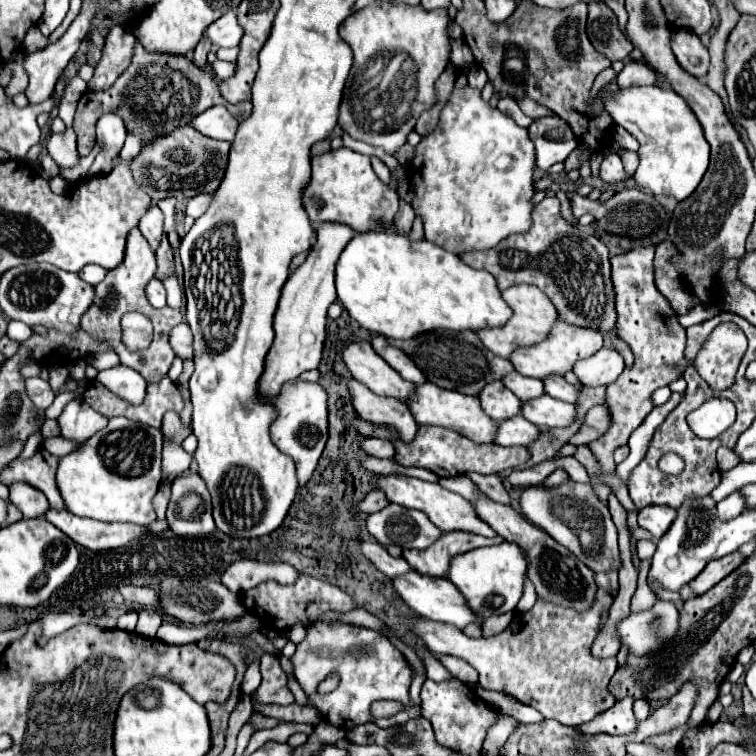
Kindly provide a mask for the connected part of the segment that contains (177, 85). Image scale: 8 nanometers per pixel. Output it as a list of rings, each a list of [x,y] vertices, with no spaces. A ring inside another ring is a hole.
[[[136,42],[132,64],[124,70],[124,74],[116,80],[116,84],[104,92],[88,90],[78,100],[74,130],[78,134],[80,156],[86,156],[94,146],[96,118],[104,114],[104,110],[118,110],[120,104],[126,104],[126,128],[138,128],[142,134],[142,144],[152,140],[156,134],[166,134],[168,130],[174,130],[180,124],[188,124],[192,116],[204,112],[214,104],[228,106],[228,110],[234,114],[234,118],[238,118],[238,122],[244,122],[252,114],[252,102],[240,102],[236,106],[228,104],[220,96],[218,82],[214,80],[214,76],[210,72],[192,66],[192,62],[186,56],[146,52],[146,48],[140,42]],[[150,112],[154,112],[154,120],[150,118]]]

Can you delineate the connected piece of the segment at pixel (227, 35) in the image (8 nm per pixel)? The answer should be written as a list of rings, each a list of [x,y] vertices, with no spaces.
[[[228,12],[224,14],[222,18],[218,18],[216,22],[212,22],[204,36],[208,36],[212,40],[212,44],[216,46],[222,46],[222,48],[232,48],[232,46],[238,46],[240,44],[240,38],[242,38],[242,28],[240,24],[236,22],[236,14],[234,12]]]

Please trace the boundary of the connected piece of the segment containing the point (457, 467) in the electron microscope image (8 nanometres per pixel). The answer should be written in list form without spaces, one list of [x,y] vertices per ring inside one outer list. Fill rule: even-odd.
[[[360,416],[354,418],[354,428],[360,436],[364,438],[382,438],[394,444],[396,448],[396,462],[402,466],[420,466],[426,468],[430,472],[434,472],[436,476],[456,476],[456,474],[466,474],[466,472],[480,472],[480,474],[498,474],[506,468],[516,468],[520,464],[524,464],[530,454],[524,446],[512,446],[512,448],[504,448],[498,444],[478,444],[472,442],[468,438],[464,438],[458,432],[440,428],[440,426],[420,426],[416,432],[416,438],[412,442],[404,442],[400,438],[396,438],[396,430],[388,428],[388,426],[376,426],[372,422],[362,420]]]

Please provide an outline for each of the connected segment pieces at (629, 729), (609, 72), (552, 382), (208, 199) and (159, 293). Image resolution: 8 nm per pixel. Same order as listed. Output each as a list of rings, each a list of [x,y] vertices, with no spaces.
[[[622,698],[616,702],[610,710],[598,714],[592,722],[576,726],[582,734],[596,734],[596,732],[608,732],[608,734],[632,734],[638,726],[634,714],[632,714],[632,698]]]
[[[607,68],[606,70],[598,74],[593,83],[593,88],[591,89],[592,95],[595,96],[598,93],[599,88],[601,88],[601,86],[605,86],[606,84],[610,83],[615,76],[616,73],[612,68]]]
[[[550,374],[550,376],[544,378],[544,390],[552,398],[558,398],[558,400],[564,400],[564,402],[574,402],[576,400],[576,388],[572,384],[568,384],[558,374]]]
[[[204,194],[204,196],[192,198],[192,200],[188,202],[188,206],[186,206],[186,216],[200,218],[200,216],[208,210],[208,206],[212,204],[212,200],[214,200],[214,194]]]
[[[152,278],[146,286],[146,296],[154,308],[164,308],[166,306],[166,288],[158,278]]]

